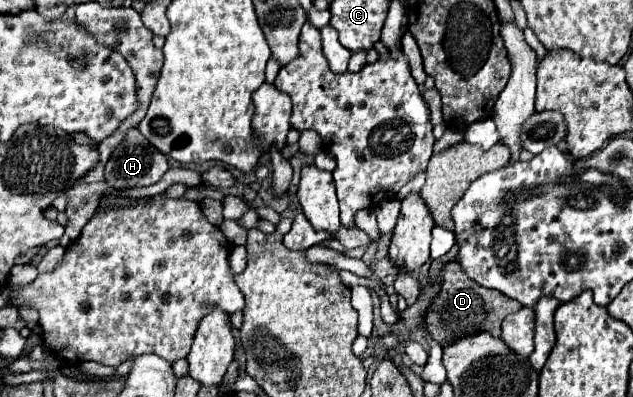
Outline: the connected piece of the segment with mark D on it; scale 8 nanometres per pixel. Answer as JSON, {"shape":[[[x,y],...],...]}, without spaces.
{"shape":[[[452,261],[444,267],[444,283],[440,287],[440,293],[434,297],[424,321],[428,325],[428,331],[432,333],[432,337],[440,343],[444,341],[452,341],[456,337],[464,337],[464,335],[472,335],[472,333],[480,333],[482,331],[488,331],[492,333],[494,337],[500,337],[502,333],[502,321],[506,315],[518,311],[522,305],[506,295],[502,295],[500,291],[494,291],[494,289],[486,289],[486,287],[480,287],[478,283],[474,283],[464,271],[462,267]]]}

